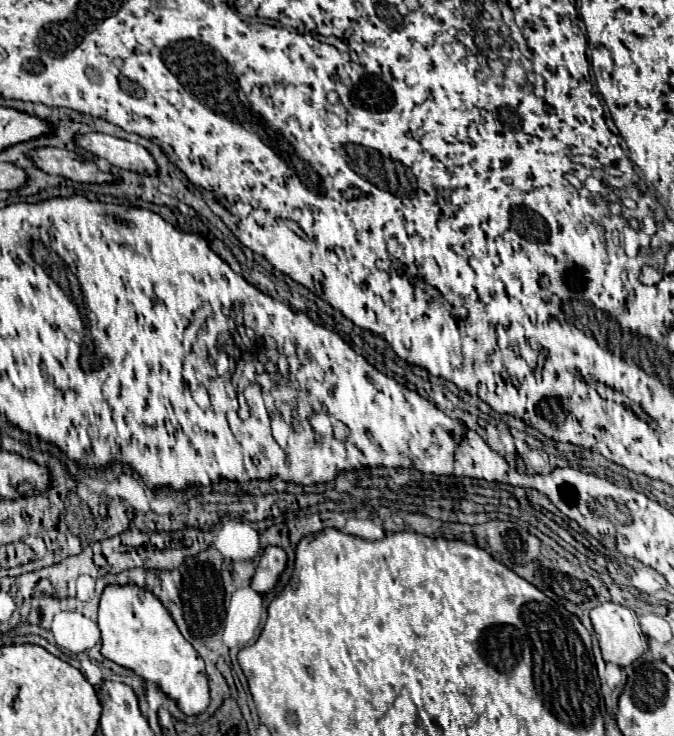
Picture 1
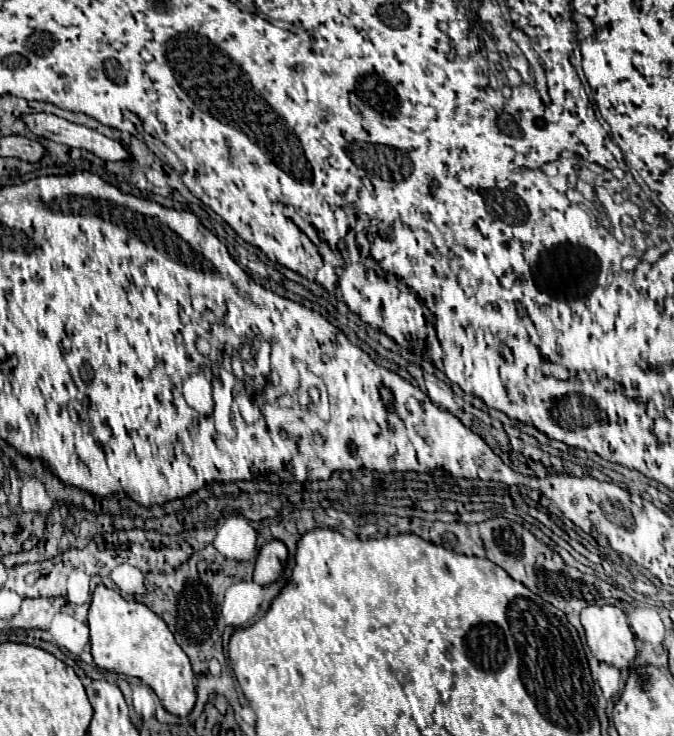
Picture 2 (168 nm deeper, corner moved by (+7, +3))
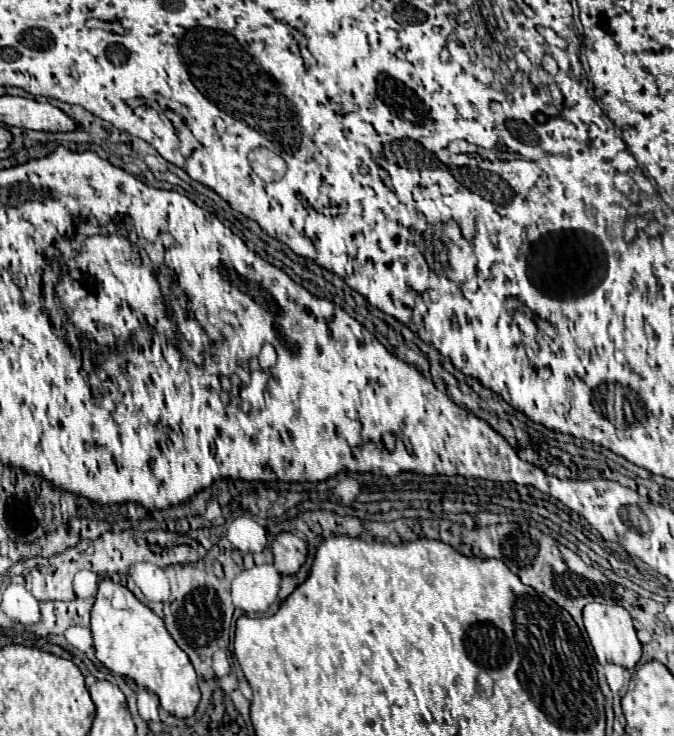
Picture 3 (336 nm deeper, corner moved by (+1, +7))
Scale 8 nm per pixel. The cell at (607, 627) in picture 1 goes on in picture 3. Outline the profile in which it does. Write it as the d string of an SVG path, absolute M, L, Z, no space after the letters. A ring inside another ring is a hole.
M589 603L583 609L583 623L599 663L615 663L625 669L633 669L637 665L637 661L641 659L641 641L637 639L633 619L625 607Z

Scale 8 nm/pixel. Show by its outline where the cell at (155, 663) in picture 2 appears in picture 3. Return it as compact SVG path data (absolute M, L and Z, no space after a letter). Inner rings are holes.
M111 579L99 583L99 593L91 609L91 631L97 659L113 673L131 677L139 687L159 695L161 707L175 717L191 717L201 699L197 673L183 649L167 633L161 617L141 603L127 587Z

